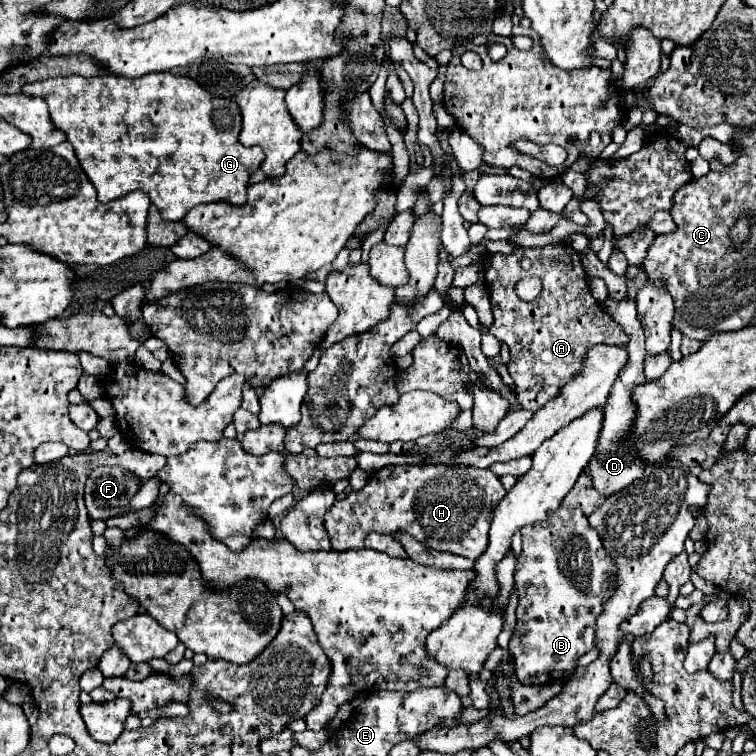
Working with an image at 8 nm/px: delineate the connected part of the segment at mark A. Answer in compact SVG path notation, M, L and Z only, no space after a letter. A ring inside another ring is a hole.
M549 244L545 248L529 248L529 250L517 248L511 256L489 254L489 256L485 256L483 266L485 266L485 274L487 274L487 286L491 286L489 294L491 294L491 306L493 306L493 316L495 316L495 322L491 328L487 328L487 332L509 346L511 360L509 360L507 368L517 386L515 394L517 394L521 408L535 412L541 406L545 406L545 402L549 402L549 398L555 398L561 392L561 388L565 386L565 382L569 382L569 378L573 378L573 374L581 372L583 360L593 346L597 346L597 344L627 346L629 344L629 336L621 330L621 326L617 322L613 322L613 318L609 318L609 314L605 314L603 306L599 306L599 302L591 296L581 258L569 244ZM521 258L531 260L529 270L521 268L521 264L519 264ZM525 276L539 276L541 284L543 284L541 294L533 302L525 302L515 294L517 282Z

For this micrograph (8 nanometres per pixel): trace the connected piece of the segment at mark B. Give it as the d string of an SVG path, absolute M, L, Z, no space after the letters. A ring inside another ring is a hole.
M559 508L549 512L549 520L521 530L523 552L517 562L515 582L519 592L517 626L509 640L509 652L515 676L525 686L543 686L557 678L569 678L577 670L577 660L595 646L595 620L601 614L605 598L613 594L613 558L605 556L599 534L587 522L587 516L575 508Z

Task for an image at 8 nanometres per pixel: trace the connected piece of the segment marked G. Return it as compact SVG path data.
M161 72L161 74L145 74L141 78L123 78L123 76L93 76L93 78L83 78L83 76L67 76L67 78L47 78L41 82L33 82L33 84L25 84L23 86L23 94L29 96L39 96L47 102L49 112L51 112L51 120L53 124L63 130L67 134L67 140L73 144L75 154L85 170L85 174L89 176L91 184L95 186L97 194L99 194L99 202L111 202L119 196L125 196L133 190L143 190L151 202L157 206L159 214L165 220L183 220L185 214L199 206L199 204L209 204L209 202L229 202L233 206L243 206L247 202L247 186L249 186L249 176L253 170L257 170L265 158L261 148L245 148L239 142L239 132L241 132L241 112L239 106L233 100L227 98L213 98L207 90L203 90L195 80L187 78L187 76L175 76L171 72Z

